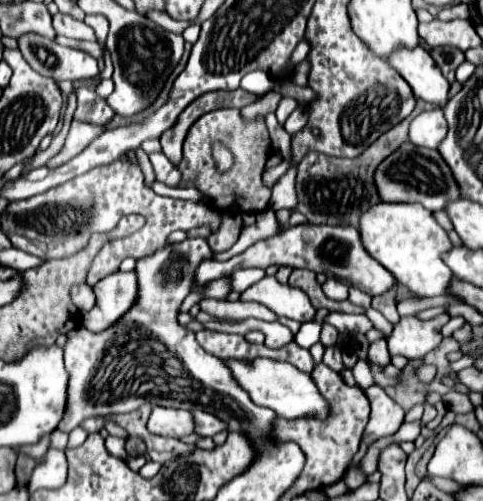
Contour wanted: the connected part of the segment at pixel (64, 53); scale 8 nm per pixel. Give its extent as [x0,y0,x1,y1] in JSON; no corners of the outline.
[18,32,98,80]

